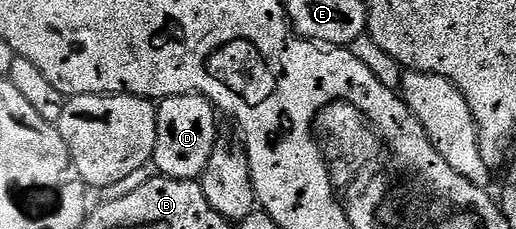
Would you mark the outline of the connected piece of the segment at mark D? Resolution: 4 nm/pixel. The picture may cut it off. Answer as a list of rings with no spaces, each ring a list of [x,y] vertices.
[[[197,93],[165,97],[157,104],[155,155],[152,163],[164,177],[179,181],[197,180],[204,173],[214,149],[218,111],[212,101]]]

